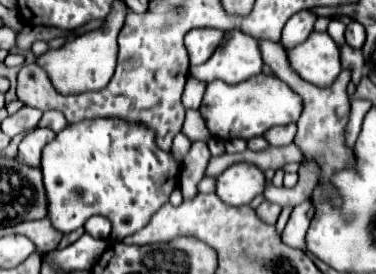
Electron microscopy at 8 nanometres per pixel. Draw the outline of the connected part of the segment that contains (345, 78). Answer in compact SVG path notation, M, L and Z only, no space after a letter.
M258 38L258 48L260 48L264 64L268 64L272 68L272 72L302 98L304 108L298 118L296 144L306 152L306 158L316 160L322 166L322 178L320 178L320 184L322 184L322 180L326 180L326 176L330 176L330 172L336 172L338 168L344 168L346 164L350 164L350 160L354 160L352 148L348 148L344 144L344 126L348 122L348 110L350 110L350 100L346 94L346 86L350 82L350 70L342 70L340 78L330 88L318 88L318 86L312 86L310 82L302 80L292 70L288 56L278 42Z

